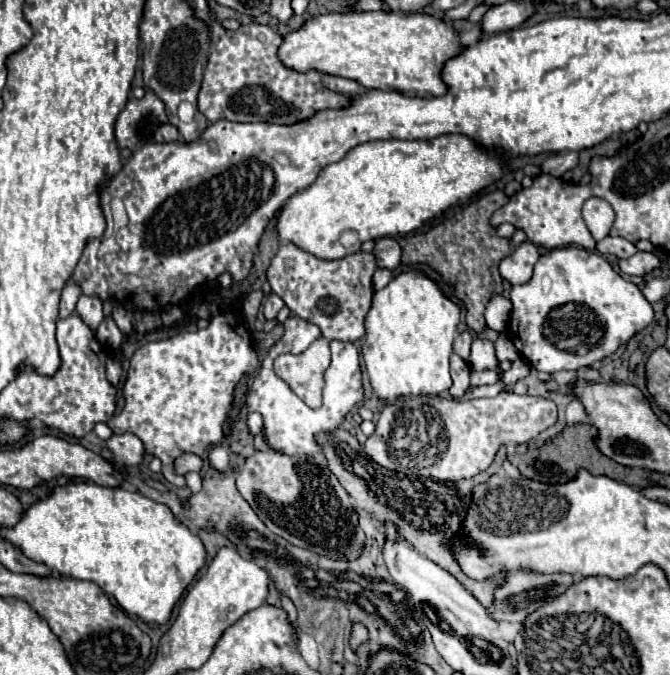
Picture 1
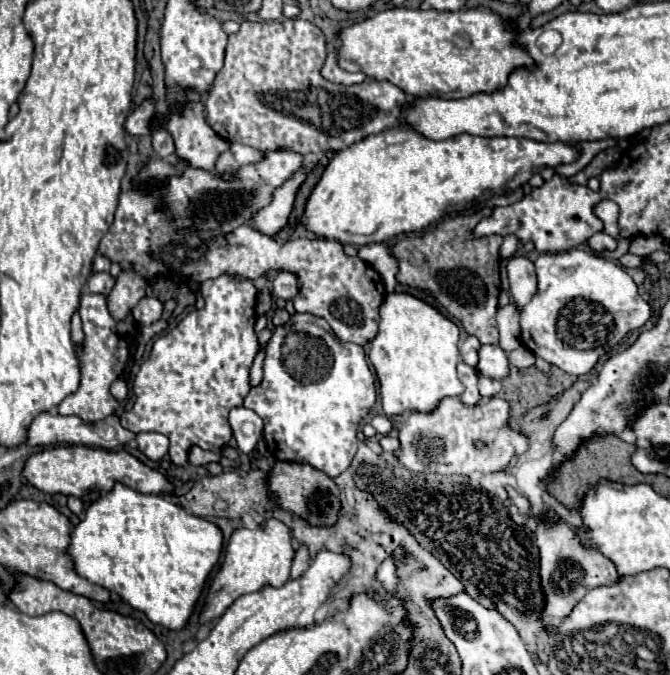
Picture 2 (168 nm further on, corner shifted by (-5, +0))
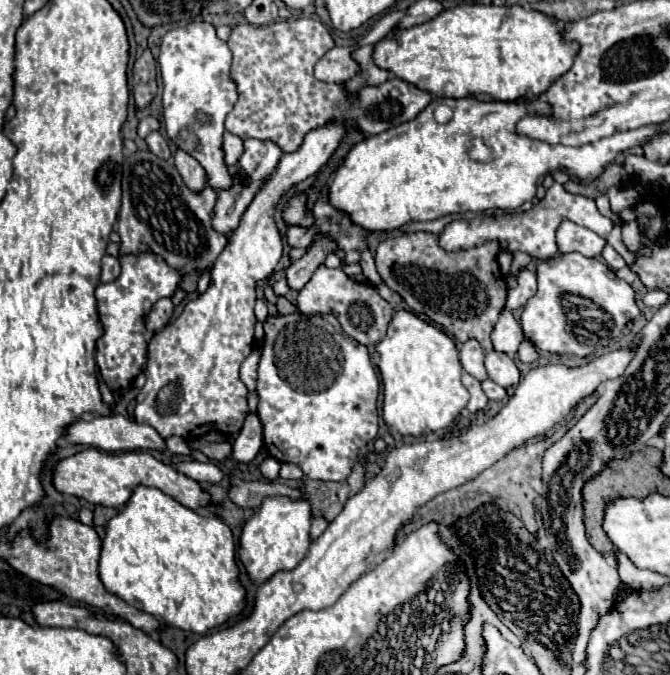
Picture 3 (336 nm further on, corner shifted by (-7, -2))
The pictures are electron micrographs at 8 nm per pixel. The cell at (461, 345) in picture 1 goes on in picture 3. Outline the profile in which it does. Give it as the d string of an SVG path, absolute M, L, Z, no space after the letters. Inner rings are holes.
M476 340L464 342L460 350L460 362L468 374L472 374L478 380L486 378L486 368L484 368L484 350Z

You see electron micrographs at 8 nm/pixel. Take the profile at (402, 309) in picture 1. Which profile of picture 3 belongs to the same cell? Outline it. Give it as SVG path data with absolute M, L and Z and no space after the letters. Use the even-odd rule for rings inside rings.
M410 310L392 316L384 340L376 346L376 366L384 384L382 418L404 436L446 430L468 404L468 390L462 386L462 366L454 340L440 328L424 322Z

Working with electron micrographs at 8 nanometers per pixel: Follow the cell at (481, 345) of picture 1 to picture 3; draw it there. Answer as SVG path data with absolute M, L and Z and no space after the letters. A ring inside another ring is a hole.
M496 350L488 352L486 354L486 370L488 370L488 378L504 388L518 384L520 372L518 372L514 360L504 352L496 352Z

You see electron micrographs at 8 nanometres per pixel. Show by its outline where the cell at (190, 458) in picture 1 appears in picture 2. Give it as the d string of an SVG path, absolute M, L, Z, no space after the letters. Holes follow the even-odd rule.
M198 446L190 448L190 462L196 464L196 466L204 466L204 464L210 464L210 462L218 462L220 460L220 454L218 452L210 452L210 450L202 450Z

